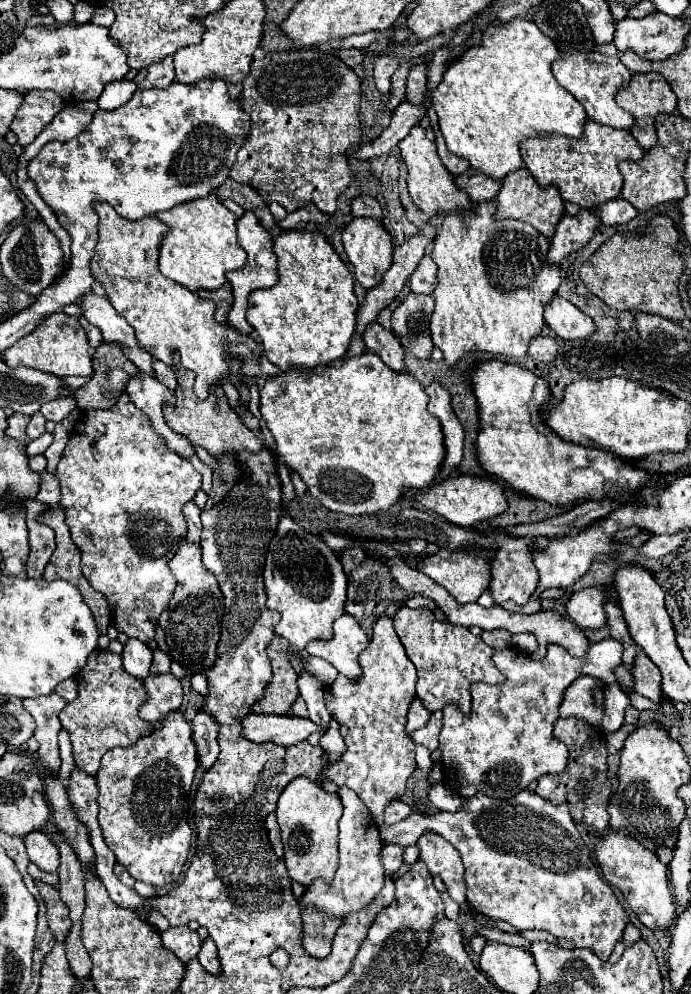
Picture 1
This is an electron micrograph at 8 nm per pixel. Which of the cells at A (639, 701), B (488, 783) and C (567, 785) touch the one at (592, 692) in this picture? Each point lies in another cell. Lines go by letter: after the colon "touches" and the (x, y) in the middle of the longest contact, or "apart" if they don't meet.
A: apart
B: touches (573, 682)
C: touches (581, 719)

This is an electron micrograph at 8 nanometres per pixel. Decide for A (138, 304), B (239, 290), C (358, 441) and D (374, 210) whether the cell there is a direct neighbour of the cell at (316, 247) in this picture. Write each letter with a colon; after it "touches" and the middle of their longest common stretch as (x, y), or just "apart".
A: touches (267, 357)
B: touches (262, 288)
C: touches (315, 367)
D: apart

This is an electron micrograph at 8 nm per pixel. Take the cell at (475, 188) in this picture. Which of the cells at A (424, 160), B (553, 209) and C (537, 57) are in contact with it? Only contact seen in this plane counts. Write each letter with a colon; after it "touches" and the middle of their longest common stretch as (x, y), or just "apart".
A: touches (463, 191)
B: touches (499, 190)
C: touches (486, 173)

